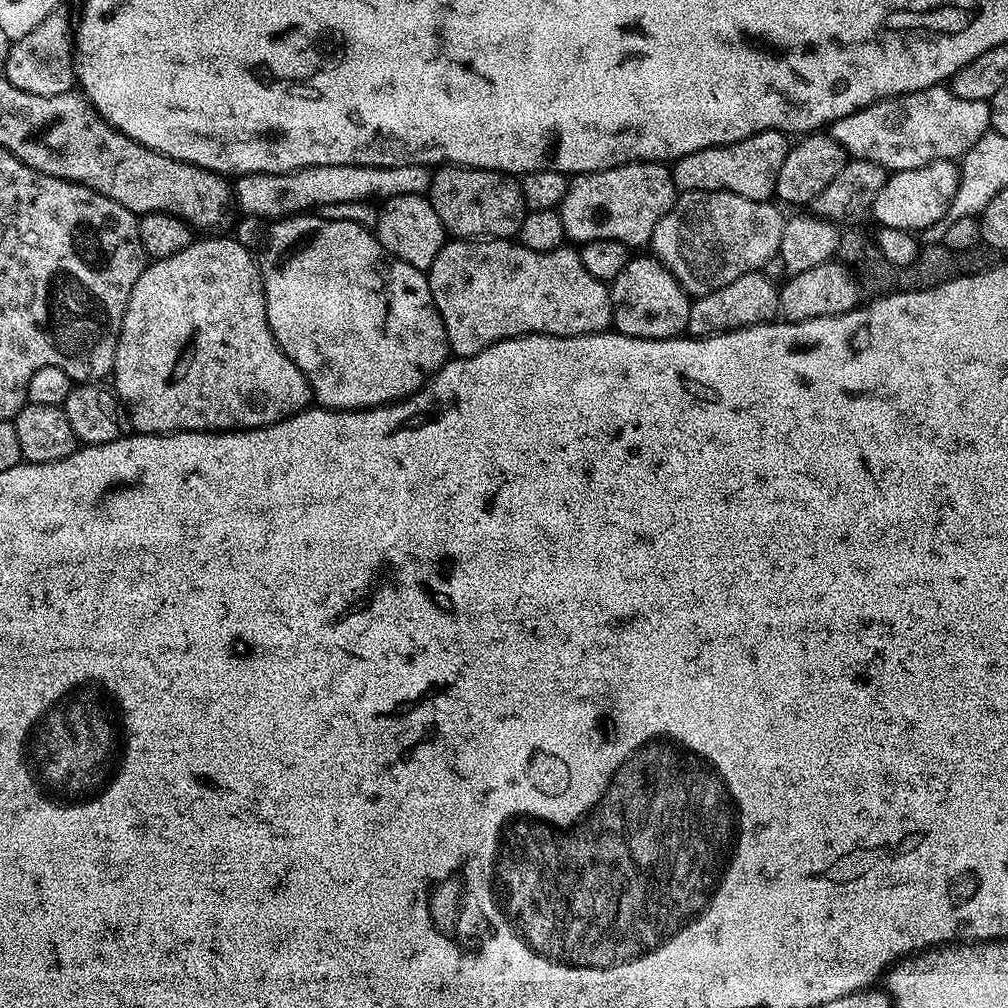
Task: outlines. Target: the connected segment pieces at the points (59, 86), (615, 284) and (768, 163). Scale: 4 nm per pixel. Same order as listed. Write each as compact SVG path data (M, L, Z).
M64 10L51 12L26 38L11 41L8 57L2 66L3 79L9 80L18 90L26 90L26 94L53 96L73 91L77 83L76 53L74 47L74 24L68 21Z
M645 254L645 256L633 255L628 261L628 265L618 274L618 278L611 281L610 291L612 294L612 323L615 331L624 336L633 336L643 340L671 340L687 333L688 319L692 309L692 300L683 286L666 270L666 266L660 263L655 256Z
M760 132L733 144L698 150L681 156L671 165L672 181L680 192L729 192L751 200L773 199L778 170L786 158L790 140L782 132Z

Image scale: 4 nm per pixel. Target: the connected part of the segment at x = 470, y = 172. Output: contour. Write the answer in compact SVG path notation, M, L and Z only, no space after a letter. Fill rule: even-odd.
M440 166L432 172L432 181L426 195L445 233L456 238L512 238L519 233L524 221L526 209L522 190L511 175L503 172L488 172L485 168Z

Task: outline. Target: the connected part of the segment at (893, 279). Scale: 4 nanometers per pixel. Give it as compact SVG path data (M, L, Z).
M848 230L841 235L838 249L839 259L852 274L857 285L873 297L891 296L893 292L917 292L930 290L954 278L972 276L975 272L985 272L1001 263L1002 252L999 248L977 246L968 252L955 252L943 246L928 246L921 251L920 257L910 266L896 268L882 254L879 244L871 235L863 236L860 230Z

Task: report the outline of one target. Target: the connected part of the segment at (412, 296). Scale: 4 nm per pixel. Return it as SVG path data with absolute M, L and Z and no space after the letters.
M297 214L277 219L269 224L272 225L268 228L268 237L265 238L260 252L258 251L260 275L264 277L268 325L278 346L295 362L298 370L302 370L302 374L307 378L315 403L329 410L363 410L407 400L409 396L419 392L450 356L448 335L442 318L438 314L438 306L430 294L427 275L421 269L390 255L369 229L349 220L327 220L318 214Z

